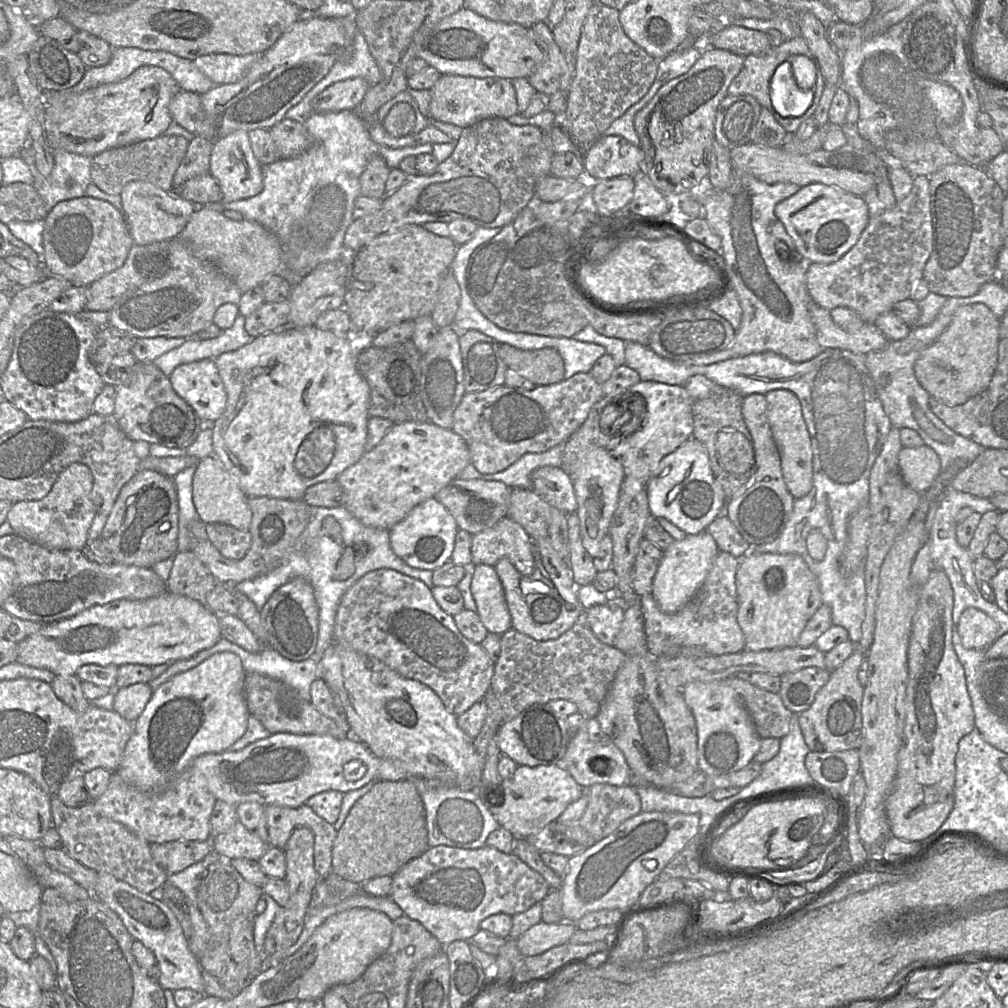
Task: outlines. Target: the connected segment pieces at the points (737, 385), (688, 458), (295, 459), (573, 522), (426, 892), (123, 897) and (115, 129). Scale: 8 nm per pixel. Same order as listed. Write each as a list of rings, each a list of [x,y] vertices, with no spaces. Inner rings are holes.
[[[625,341],[625,364],[635,370],[642,381],[655,381],[667,385],[682,385],[694,375],[703,375],[725,389],[741,396],[767,394],[772,390],[785,389],[798,399],[812,450],[812,488],[802,498],[795,499],[791,514],[781,534],[772,542],[753,547],[757,553],[796,554],[802,557],[810,571],[816,576],[821,592],[822,604],[831,609],[833,626],[840,626],[848,633],[848,640],[857,645],[861,638],[861,625],[865,617],[865,581],[862,573],[843,577],[839,570],[839,558],[847,541],[847,524],[850,517],[861,507],[868,505],[869,475],[871,468],[892,428],[879,401],[871,377],[864,364],[864,356],[843,349],[824,349],[818,356],[806,362],[795,363],[774,352],[762,352],[731,358],[709,365],[676,363],[656,354],[648,345]],[[812,530],[818,530],[826,540],[826,552],[820,561],[810,557],[806,539]]]
[[[693,437],[661,459],[646,485],[646,491],[651,515],[667,519],[687,535],[706,531],[724,513],[727,503],[712,473],[706,448]]]
[[[285,326],[273,333],[264,333],[237,350],[225,352],[214,359],[227,394],[226,408],[213,422],[213,455],[236,479],[242,491],[249,497],[271,497],[301,500],[305,490],[323,481],[336,480],[340,473],[355,464],[367,450],[367,423],[369,419],[369,385],[357,369],[357,348],[351,336],[337,335],[315,326],[296,328]]]
[[[575,512],[567,514],[569,535],[569,566],[571,568],[575,586],[592,584],[597,570],[593,557],[582,544],[579,518]]]
[[[438,845],[429,847],[423,854],[410,860],[403,865],[393,876],[390,898],[396,902],[403,910],[404,914],[411,919],[420,922],[430,933],[432,933],[442,945],[448,945],[456,940],[471,940],[471,938],[480,929],[481,922],[490,915],[497,913],[505,913],[510,916],[524,912],[537,902],[541,902],[543,898],[550,892],[550,886],[547,881],[536,871],[531,869],[526,863],[521,861],[513,853],[506,854],[498,849],[485,845],[478,849],[464,849],[451,847],[446,845]]]
[[[98,872],[92,895],[111,908],[122,920],[134,940],[151,950],[159,967],[158,983],[172,991],[188,988],[204,993],[202,969],[198,958],[191,952],[183,930],[170,908],[162,901],[142,893],[113,875]]]
[[[148,65],[138,68],[120,82],[100,85],[82,93],[75,93],[70,90],[44,91],[44,134],[46,142],[53,150],[61,149],[92,158],[112,148],[154,139],[163,135],[174,121],[169,111],[169,104],[180,90],[178,83],[170,73],[161,67]]]

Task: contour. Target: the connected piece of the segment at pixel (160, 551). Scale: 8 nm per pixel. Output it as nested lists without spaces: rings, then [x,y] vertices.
[[[139,469],[139,471],[137,471],[137,473],[120,490],[113,508],[106,520],[100,539],[111,552],[114,558],[114,563],[151,568],[154,564],[160,561],[171,557],[173,558],[178,552],[178,498],[174,480],[159,471]]]

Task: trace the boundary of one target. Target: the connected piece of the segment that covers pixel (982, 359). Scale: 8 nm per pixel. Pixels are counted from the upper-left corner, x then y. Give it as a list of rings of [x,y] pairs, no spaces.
[[[981,303],[960,306],[942,334],[916,360],[916,380],[939,403],[961,405],[988,387],[997,366],[999,339],[999,319],[988,307]]]

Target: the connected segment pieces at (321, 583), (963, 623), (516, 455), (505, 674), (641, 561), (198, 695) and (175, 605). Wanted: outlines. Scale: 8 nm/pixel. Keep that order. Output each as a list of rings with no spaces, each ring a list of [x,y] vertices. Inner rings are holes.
[[[344,506],[314,507],[310,521],[297,539],[297,544],[293,546],[291,553],[278,568],[256,578],[228,586],[233,586],[244,593],[258,609],[261,609],[277,588],[295,577],[306,578],[313,587],[319,609],[318,640],[316,649],[310,656],[312,660],[318,663],[325,650],[334,641],[334,621],[342,596],[365,574],[378,569],[392,569],[406,576],[421,580],[431,589],[434,587],[432,582],[433,572],[431,570],[413,568],[393,552],[390,545],[389,530],[364,525]],[[347,547],[350,547],[354,552],[355,570],[348,579],[338,581],[334,579],[334,571],[343,551]],[[356,547],[364,547],[365,550],[361,554],[357,554]]]
[[[969,607],[961,614],[955,629],[964,648],[981,649],[995,641],[998,625],[983,611]]]
[[[577,373],[559,383],[536,386],[531,390],[503,384],[483,391],[466,392],[454,410],[451,429],[466,442],[471,463],[476,470],[483,474],[494,474],[508,468],[526,453],[545,452],[565,443],[582,425],[591,408],[602,396],[602,385],[590,373]]]
[[[586,610],[579,615],[575,624],[560,637],[538,641],[530,636],[510,629],[500,636],[500,655],[495,663],[490,690],[499,700],[503,711],[503,722],[515,718],[534,704],[547,704],[552,700],[565,699],[576,704],[578,713],[584,717],[596,717],[608,690],[627,655],[602,643],[589,627]]]
[[[646,538],[640,542],[636,556],[632,584],[640,597],[652,594],[654,577],[663,557],[663,551]]]
[[[219,652],[159,686],[144,711],[133,721],[133,733],[114,772],[125,782],[142,791],[158,792],[190,768],[197,757],[228,750],[245,733],[250,716],[243,693],[245,675],[246,671],[238,655]]]
[[[169,591],[145,600],[115,600],[93,606],[73,617],[45,624],[39,631],[20,642],[16,662],[47,669],[56,676],[75,675],[77,670],[86,664],[100,666],[140,664],[153,667],[187,659],[199,651],[214,646],[222,638],[219,617],[220,615],[207,605]]]

